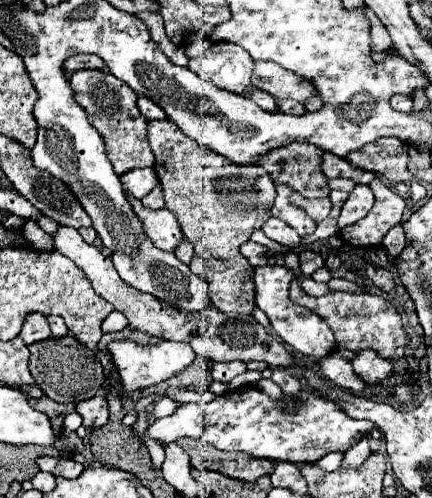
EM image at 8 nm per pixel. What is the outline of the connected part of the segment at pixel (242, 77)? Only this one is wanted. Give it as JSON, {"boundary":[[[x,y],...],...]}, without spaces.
{"boundary":[[[227,41],[213,43],[213,45],[207,49],[207,53],[191,59],[189,67],[191,67],[199,77],[209,79],[211,83],[219,85],[221,89],[253,99],[253,101],[255,101],[259,107],[263,107],[265,111],[275,111],[275,113],[279,111],[279,109],[277,109],[277,101],[275,101],[269,93],[263,93],[261,89],[255,89],[255,87],[251,85],[251,73],[253,73],[255,61],[251,59],[251,55],[249,55],[243,47],[239,47],[239,45],[235,45],[235,43],[227,43]]]}

